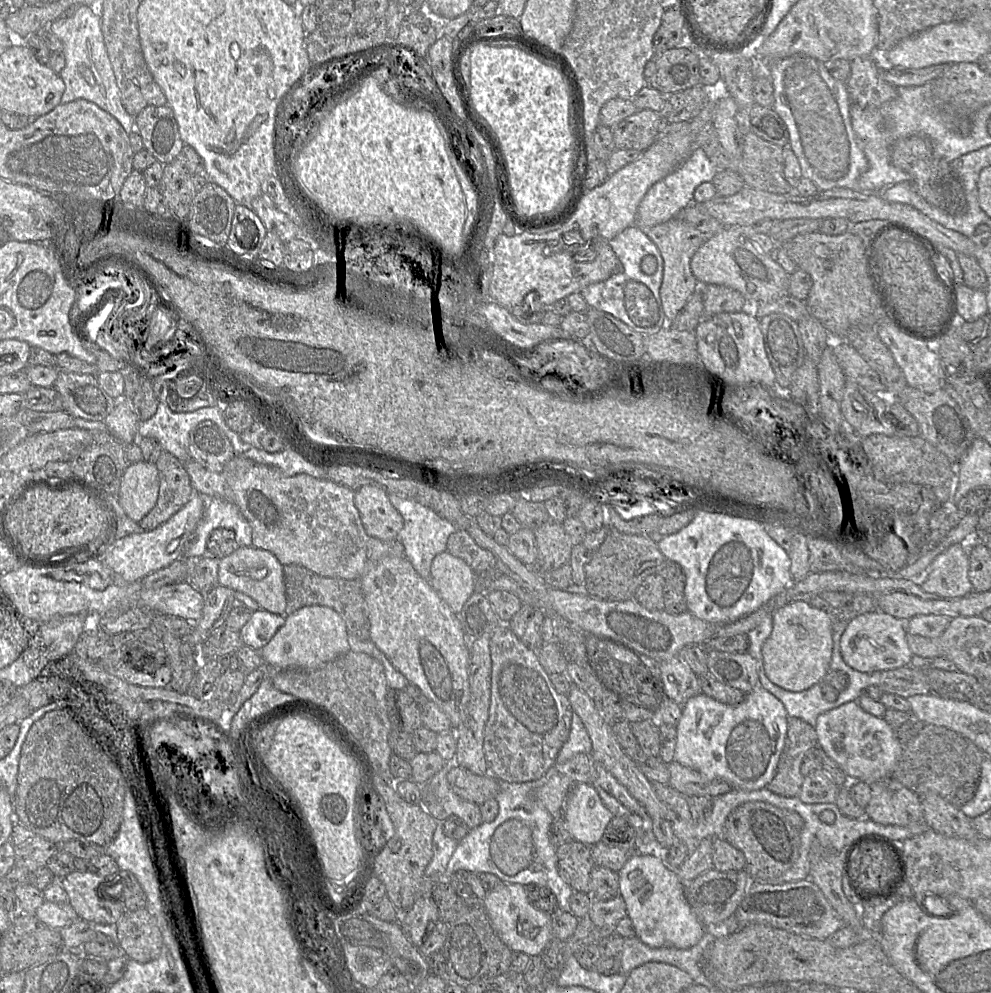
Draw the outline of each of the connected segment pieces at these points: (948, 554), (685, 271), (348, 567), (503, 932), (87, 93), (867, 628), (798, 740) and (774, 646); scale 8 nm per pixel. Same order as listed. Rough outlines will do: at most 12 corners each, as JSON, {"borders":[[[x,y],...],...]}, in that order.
{"borders":[[[969,543],[935,557],[918,583],[947,598],[973,592]],[[676,218],[645,229],[664,261],[671,323],[701,286],[690,261],[711,236]],[[235,456],[182,462],[282,565],[360,579],[403,544],[369,536],[353,490]],[[520,884],[487,892],[484,909],[511,951],[539,955],[551,914]],[[80,5],[49,30],[61,40],[60,104],[87,100],[128,135],[101,18]],[[877,610],[842,634],[844,662],[863,672],[911,665],[906,621]],[[789,718],[785,746],[766,788],[797,797],[806,754],[818,747],[815,728]],[[806,601],[773,613],[762,647],[775,685],[801,692],[823,681],[829,613]]]}

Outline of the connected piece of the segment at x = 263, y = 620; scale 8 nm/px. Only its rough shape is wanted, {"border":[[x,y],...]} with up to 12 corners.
{"border":[[253,611],[239,631],[244,645],[260,651],[285,616]]}

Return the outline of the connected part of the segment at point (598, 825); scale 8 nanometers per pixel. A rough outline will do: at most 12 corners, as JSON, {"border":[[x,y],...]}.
{"border":[[574,784],[564,821],[575,841],[599,843],[613,817],[595,786]]}

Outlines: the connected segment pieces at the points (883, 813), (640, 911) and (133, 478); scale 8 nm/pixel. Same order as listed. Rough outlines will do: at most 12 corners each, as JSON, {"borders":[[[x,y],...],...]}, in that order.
{"borders":[[[891,776],[871,787],[866,817],[923,822],[921,797]],[[633,853],[618,872],[636,937],[688,949],[707,928],[676,869]],[[156,463],[126,468],[118,501],[139,523],[156,505]]]}

